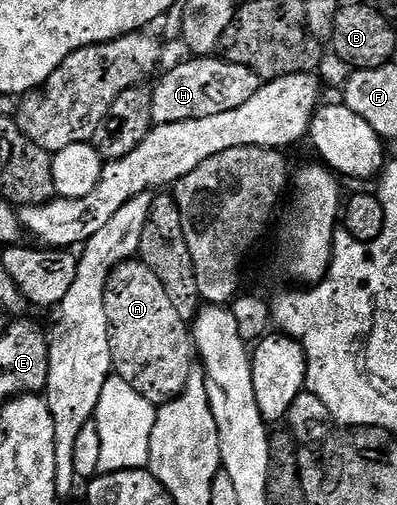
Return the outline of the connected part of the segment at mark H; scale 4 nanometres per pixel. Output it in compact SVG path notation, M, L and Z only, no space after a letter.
M200 59L189 61L172 69L160 82L152 95L152 124L174 125L183 121L198 121L234 111L256 94L258 88L257 74L243 65L225 63L223 60Z

